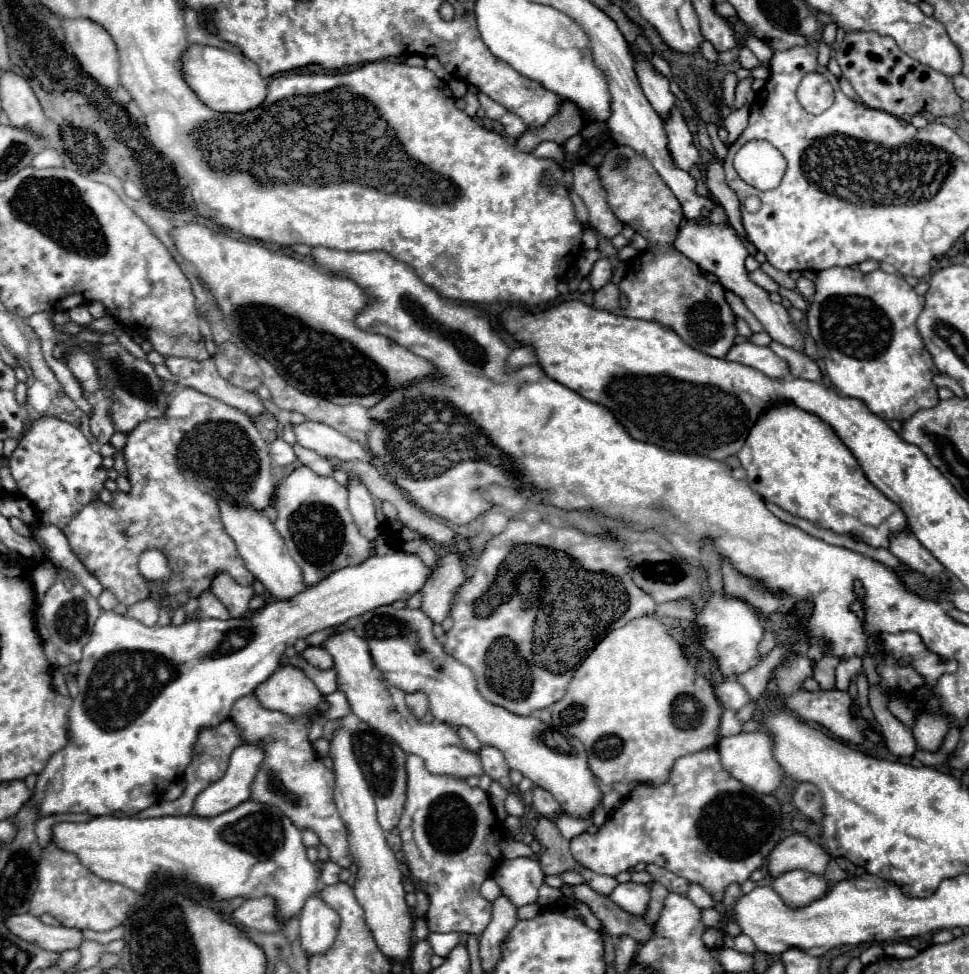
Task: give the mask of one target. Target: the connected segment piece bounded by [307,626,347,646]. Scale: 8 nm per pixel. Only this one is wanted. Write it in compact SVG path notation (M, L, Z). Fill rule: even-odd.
M339 626L339 628L331 628L331 630L321 630L321 632L315 632L315 634L307 636L307 646L321 646L321 644L327 640L327 636L329 636L331 632L335 632L335 630L343 630L343 628L347 628L347 626Z

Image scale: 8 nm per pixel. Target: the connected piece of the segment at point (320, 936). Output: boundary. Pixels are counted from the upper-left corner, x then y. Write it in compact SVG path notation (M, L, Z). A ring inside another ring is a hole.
M311 896L299 916L301 944L309 956L325 952L337 936L339 914L329 908L319 896Z

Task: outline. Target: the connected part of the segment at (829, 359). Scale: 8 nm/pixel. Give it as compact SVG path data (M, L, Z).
M827 268L827 270L821 270L817 272L817 280L815 280L815 296L809 304L809 310L807 310L807 322L809 322L809 334L811 338L815 340L815 344L819 348L833 348L831 352L821 352L823 354L823 360L825 360L825 370L833 382L833 386L843 394L843 396L853 396L853 398L859 398L863 400L869 410L873 414L877 414L879 418L883 420L909 420L915 412L923 410L923 408L933 408L937 402L939 402L939 396L937 396L937 386L933 384L933 376L939 374L939 370L935 368L935 362L931 360L931 354L923 348L923 338L919 336L917 332L917 318L919 318L919 312L923 310L923 296L919 296L903 278L899 278L897 274L887 274L883 270L875 270L875 272L869 272L869 274L863 274L861 270L857 268Z

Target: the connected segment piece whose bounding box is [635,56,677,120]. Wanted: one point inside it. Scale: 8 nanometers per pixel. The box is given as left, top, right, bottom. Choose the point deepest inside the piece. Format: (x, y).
(656, 87)

